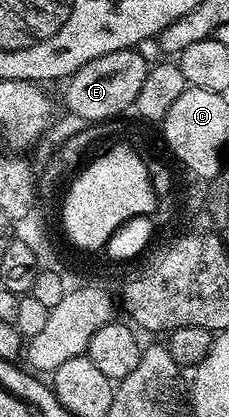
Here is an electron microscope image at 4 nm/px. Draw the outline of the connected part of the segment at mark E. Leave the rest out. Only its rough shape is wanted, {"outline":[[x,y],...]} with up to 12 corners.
{"outline":[[136,48],[102,54],[67,77],[80,122],[123,117],[146,82]]}

